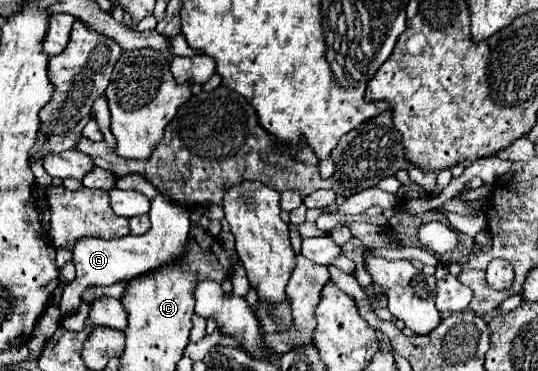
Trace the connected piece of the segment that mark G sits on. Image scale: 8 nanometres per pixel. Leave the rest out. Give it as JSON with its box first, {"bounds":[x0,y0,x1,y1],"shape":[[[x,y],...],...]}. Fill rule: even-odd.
{"bounds":[72,194,190,290],"shape":[[[158,194],[152,200],[150,220],[152,228],[142,236],[128,234],[116,240],[80,238],[80,242],[76,242],[76,248],[72,248],[72,262],[76,266],[76,278],[82,282],[82,290],[88,286],[110,286],[114,282],[126,282],[130,278],[148,274],[158,266],[169,265],[182,255],[190,230],[188,210]]]}

